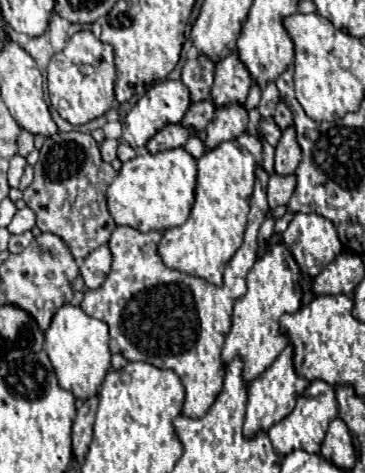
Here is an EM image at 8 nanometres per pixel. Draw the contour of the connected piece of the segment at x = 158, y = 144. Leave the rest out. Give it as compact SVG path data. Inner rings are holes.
M173 124L173 126L165 126L163 130L159 130L149 142L147 142L147 150L151 154L157 154L161 150L169 150L169 148L179 148L187 142L187 138L191 136L191 130L181 126L181 124Z

